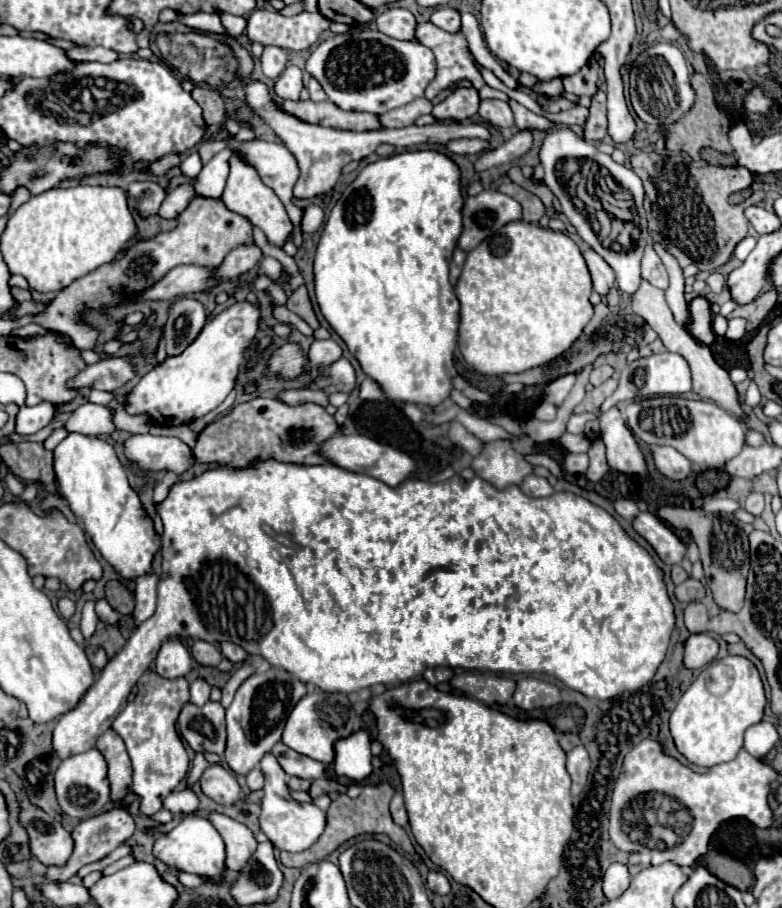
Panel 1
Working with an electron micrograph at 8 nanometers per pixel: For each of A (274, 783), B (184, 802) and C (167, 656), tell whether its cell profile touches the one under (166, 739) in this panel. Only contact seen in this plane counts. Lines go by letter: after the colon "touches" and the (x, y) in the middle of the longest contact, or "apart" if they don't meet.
A: apart
B: touches (166, 797)
C: touches (165, 676)

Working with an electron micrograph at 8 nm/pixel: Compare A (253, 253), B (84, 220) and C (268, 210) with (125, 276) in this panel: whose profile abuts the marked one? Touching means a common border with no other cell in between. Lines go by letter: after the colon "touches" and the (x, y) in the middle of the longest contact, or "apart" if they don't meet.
A: touches (233, 250)
B: touches (96, 268)
C: touches (236, 212)

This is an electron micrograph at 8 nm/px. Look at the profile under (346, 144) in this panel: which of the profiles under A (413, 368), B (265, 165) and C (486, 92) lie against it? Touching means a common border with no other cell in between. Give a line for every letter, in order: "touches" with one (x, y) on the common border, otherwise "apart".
A: touches (420, 146)
B: touches (297, 163)
C: apart

